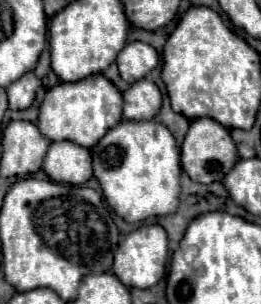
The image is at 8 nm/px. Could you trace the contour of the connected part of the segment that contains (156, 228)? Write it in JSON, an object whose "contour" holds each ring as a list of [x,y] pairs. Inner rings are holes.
{"contour":[[[147,224],[125,236],[123,244],[115,252],[115,262],[113,262],[111,270],[127,288],[131,288],[131,286],[133,288],[151,288],[163,278],[165,266],[167,266],[167,256],[169,256],[169,238],[167,238],[165,228],[161,224]]]}

